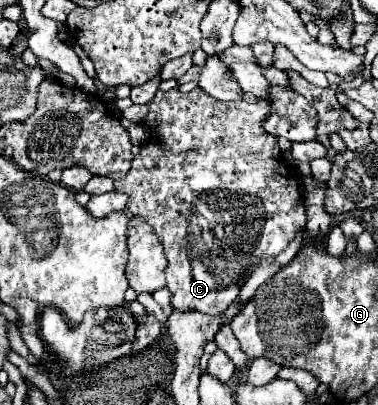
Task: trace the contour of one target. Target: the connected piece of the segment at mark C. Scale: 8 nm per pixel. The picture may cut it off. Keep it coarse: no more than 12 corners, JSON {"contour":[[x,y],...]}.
{"contour":[[158,91],[114,189],[174,311],[220,315],[304,229],[270,103]]}

